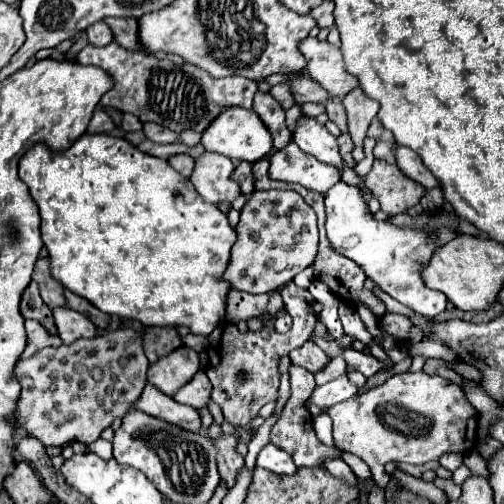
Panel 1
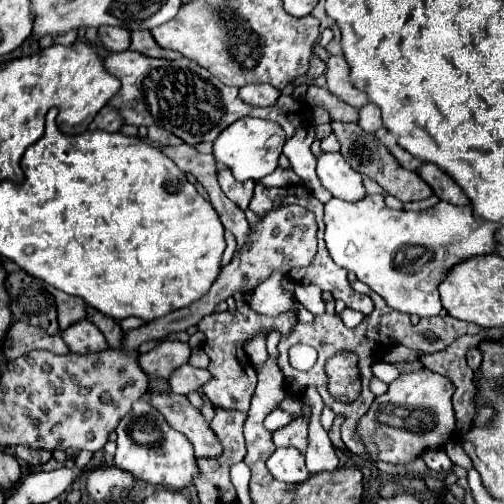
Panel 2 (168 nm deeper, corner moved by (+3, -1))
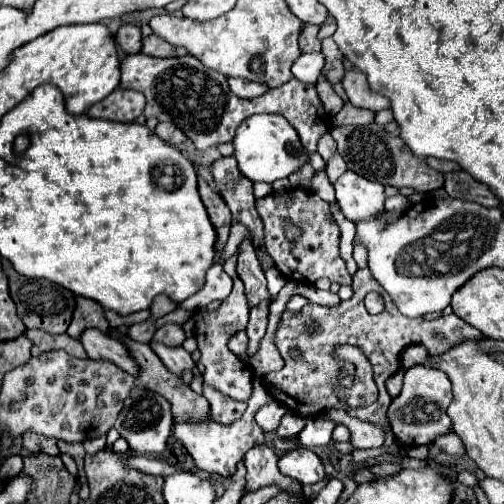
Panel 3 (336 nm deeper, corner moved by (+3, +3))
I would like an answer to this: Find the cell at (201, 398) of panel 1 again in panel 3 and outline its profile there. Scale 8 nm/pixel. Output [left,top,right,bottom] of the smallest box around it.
[149,340,195,376]

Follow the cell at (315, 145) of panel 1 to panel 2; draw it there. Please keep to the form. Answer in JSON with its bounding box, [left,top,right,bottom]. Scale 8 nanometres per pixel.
[317,152,365,200]

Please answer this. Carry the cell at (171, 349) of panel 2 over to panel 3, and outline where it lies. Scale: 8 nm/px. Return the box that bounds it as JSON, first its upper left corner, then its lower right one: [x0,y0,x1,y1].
[153,322,185,346]

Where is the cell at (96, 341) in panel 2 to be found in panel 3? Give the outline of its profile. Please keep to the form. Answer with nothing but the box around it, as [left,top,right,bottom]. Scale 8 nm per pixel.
[81,328,139,378]

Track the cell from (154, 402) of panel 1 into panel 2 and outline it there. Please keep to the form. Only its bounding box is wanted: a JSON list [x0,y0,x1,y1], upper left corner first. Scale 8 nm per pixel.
[149,392,221,458]

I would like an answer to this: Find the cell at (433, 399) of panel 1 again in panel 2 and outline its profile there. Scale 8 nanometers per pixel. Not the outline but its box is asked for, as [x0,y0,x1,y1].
[357,370,456,464]

